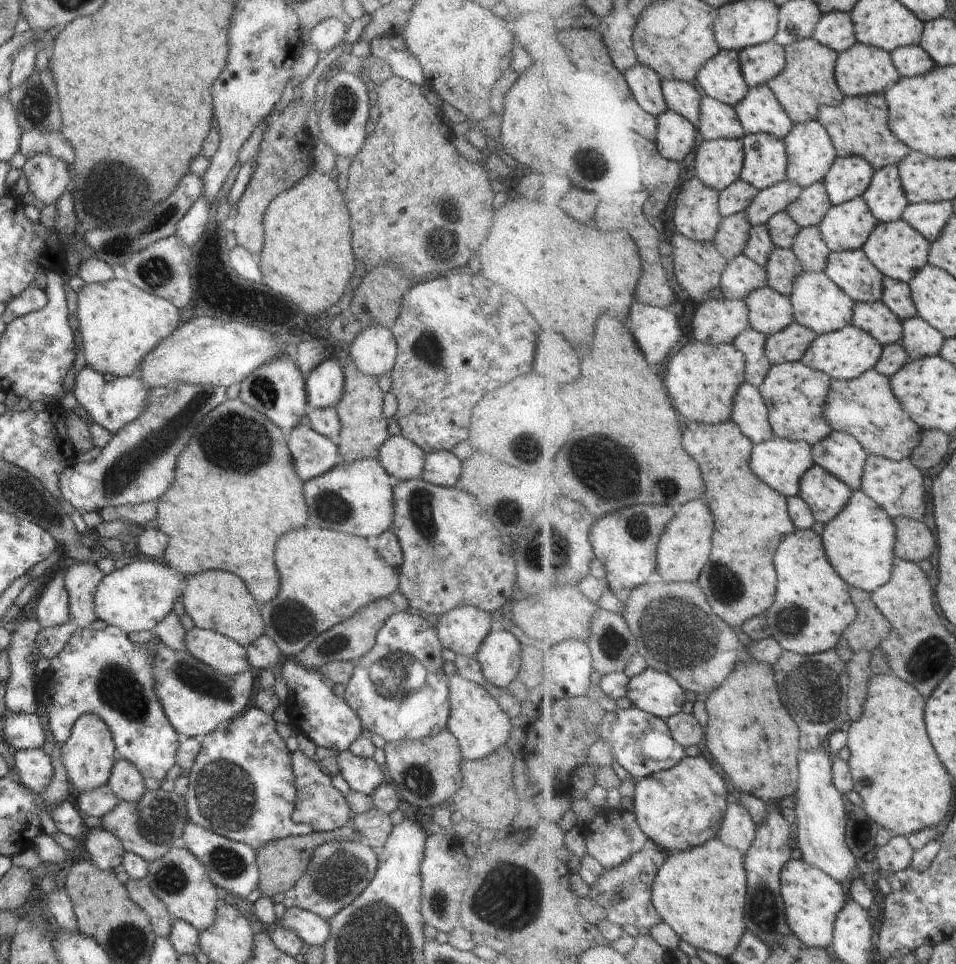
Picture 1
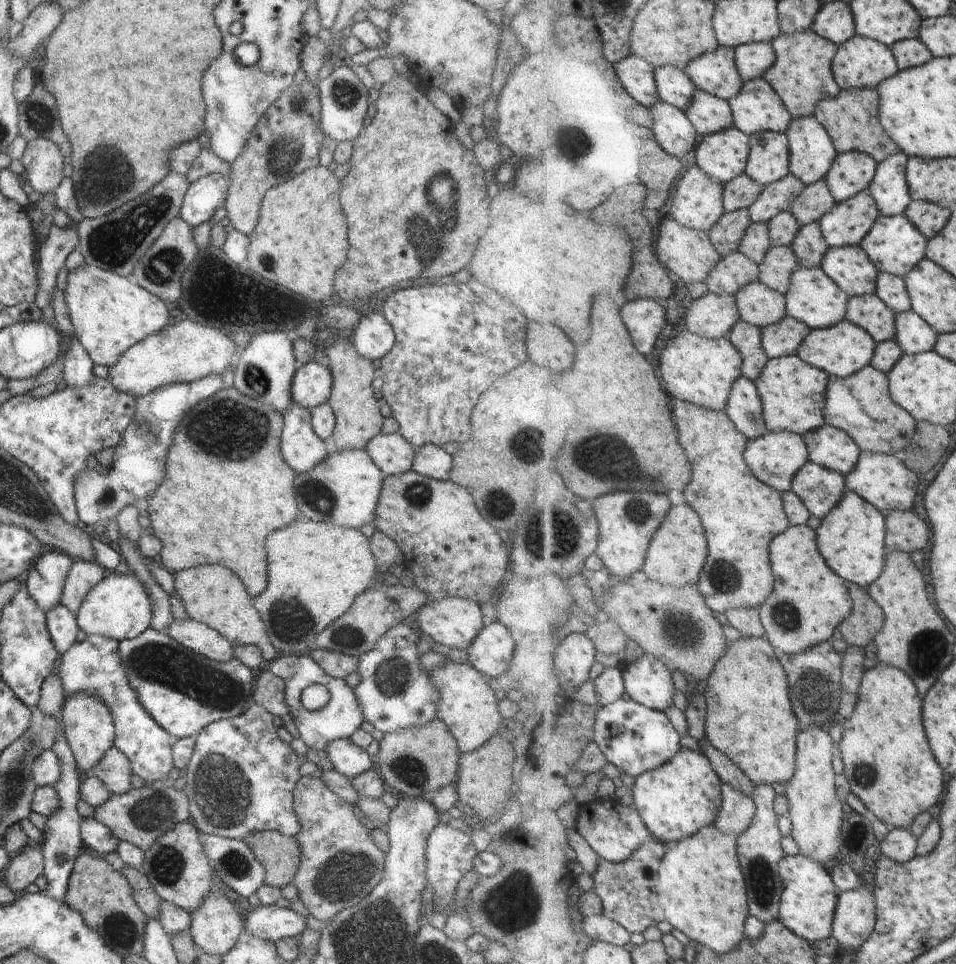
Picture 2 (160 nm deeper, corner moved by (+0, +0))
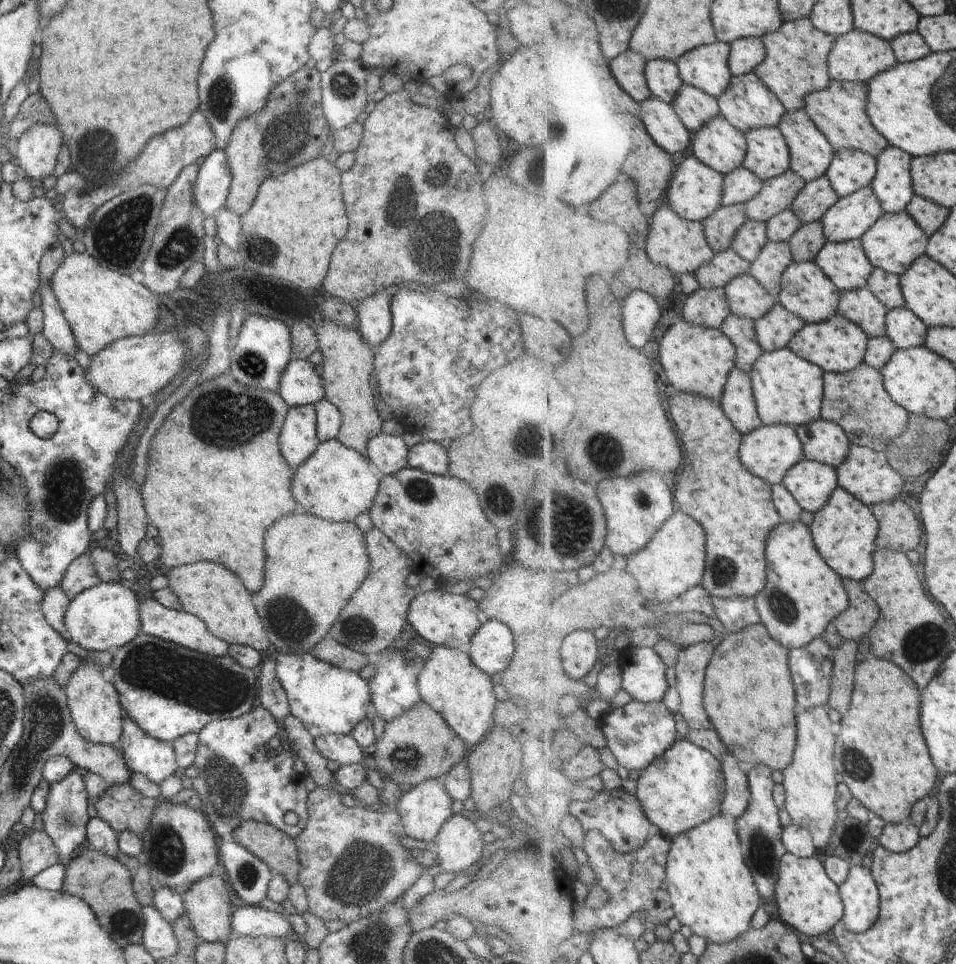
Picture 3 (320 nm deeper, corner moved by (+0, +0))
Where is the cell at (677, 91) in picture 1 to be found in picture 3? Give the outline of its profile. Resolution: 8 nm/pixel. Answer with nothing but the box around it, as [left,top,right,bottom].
[647,59,685,104]

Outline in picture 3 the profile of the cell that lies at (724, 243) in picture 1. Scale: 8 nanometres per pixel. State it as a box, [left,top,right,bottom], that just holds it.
[704,203,747,253]

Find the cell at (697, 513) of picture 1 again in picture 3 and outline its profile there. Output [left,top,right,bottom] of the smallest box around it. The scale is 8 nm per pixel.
[628,512,706,603]

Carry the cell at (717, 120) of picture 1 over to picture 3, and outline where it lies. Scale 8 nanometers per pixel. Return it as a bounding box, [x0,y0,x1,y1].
[674,84,722,134]

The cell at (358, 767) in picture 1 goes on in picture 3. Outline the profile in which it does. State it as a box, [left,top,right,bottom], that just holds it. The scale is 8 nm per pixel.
[313,735,366,766]

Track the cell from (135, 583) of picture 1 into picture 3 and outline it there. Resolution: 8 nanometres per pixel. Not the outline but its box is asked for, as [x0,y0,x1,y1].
[64,583,140,652]

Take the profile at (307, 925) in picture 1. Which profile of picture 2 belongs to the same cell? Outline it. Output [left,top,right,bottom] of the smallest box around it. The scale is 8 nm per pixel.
[244,905,308,943]

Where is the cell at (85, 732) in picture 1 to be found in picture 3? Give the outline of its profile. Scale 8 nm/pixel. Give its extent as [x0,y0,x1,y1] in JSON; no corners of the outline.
[64,663,124,745]

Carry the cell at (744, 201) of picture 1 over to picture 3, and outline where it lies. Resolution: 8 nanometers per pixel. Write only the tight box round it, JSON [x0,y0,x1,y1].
[723,164,765,206]

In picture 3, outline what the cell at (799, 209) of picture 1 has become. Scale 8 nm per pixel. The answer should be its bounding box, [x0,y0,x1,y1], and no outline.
[792,174,841,224]

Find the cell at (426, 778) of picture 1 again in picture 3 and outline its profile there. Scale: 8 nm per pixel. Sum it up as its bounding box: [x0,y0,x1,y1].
[370,701,470,786]

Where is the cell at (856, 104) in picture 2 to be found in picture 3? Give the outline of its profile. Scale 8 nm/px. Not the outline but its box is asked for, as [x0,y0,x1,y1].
[808,82,890,157]

